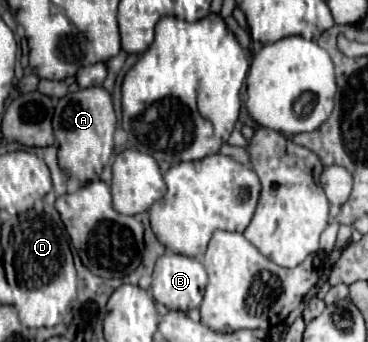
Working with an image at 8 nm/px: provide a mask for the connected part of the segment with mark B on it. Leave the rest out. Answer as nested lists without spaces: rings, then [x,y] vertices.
[[[168,251],[156,261],[152,277],[152,293],[158,303],[178,311],[200,307],[208,277],[204,265],[194,257]]]

